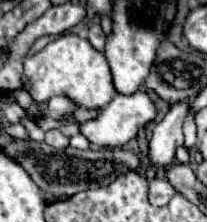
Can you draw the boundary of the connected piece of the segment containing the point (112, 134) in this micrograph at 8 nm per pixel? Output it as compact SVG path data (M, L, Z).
M137 90L129 96L121 96L117 94L101 112L95 120L89 120L89 122L83 122L81 124L81 134L89 140L89 142L95 142L99 146L123 146L125 142L129 142L131 138L137 136L137 132L153 122L157 116L157 108L153 104L153 100L149 98L147 92L143 90Z

